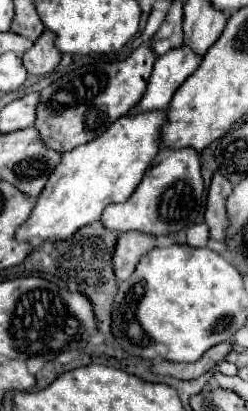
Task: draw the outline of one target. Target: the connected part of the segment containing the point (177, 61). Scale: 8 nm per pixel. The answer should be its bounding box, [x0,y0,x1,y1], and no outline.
[130,43,202,113]

